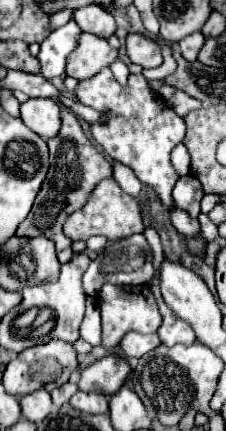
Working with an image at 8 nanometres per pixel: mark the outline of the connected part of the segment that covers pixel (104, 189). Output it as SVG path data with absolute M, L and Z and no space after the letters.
M114 176L104 178L100 184L96 184L94 192L90 194L88 202L70 214L70 218L64 222L64 234L72 240L88 240L90 236L104 236L108 240L122 240L132 234L142 234L144 222L140 218L140 204L134 196L126 194Z

